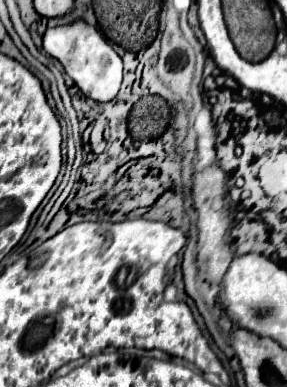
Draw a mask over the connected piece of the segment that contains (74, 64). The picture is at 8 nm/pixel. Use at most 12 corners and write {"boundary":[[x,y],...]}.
{"boundary":[[82,20],[50,28],[44,50],[86,98],[118,96],[122,58]]}

